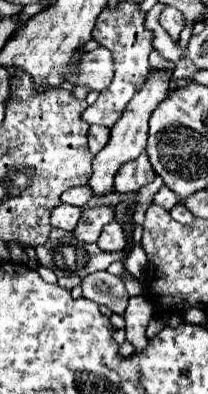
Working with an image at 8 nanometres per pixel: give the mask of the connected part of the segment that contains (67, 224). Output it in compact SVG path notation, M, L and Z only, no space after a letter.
M60 204L52 210L50 222L54 228L62 228L62 230L74 230L78 220L80 220L82 208L78 206L70 206L70 204Z

